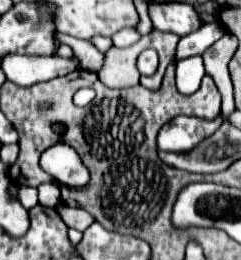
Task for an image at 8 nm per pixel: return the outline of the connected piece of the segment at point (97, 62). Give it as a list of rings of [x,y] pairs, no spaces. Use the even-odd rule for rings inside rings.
[[[59,33],[59,41],[61,43],[67,43],[77,53],[77,57],[81,59],[81,67],[83,69],[89,69],[93,73],[99,73],[99,69],[103,67],[105,55],[91,41],[81,41],[81,39],[63,35],[63,33]]]

